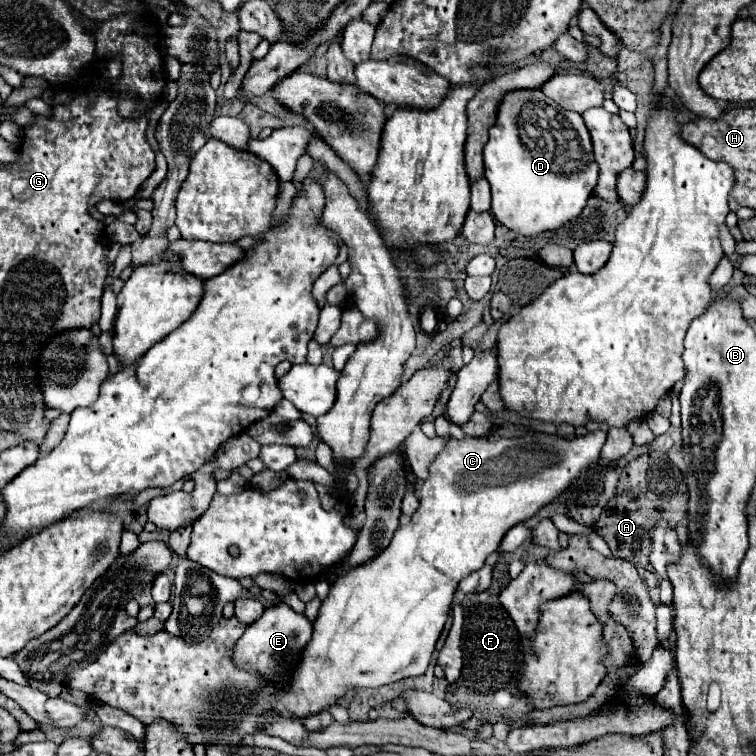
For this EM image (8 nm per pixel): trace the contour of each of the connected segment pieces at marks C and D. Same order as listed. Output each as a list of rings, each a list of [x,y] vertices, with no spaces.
[[[602,430],[572,438],[542,432],[526,432],[522,438],[510,440],[498,434],[480,438],[466,436],[462,440],[450,438],[428,466],[428,478],[420,490],[420,506],[406,528],[396,530],[392,544],[380,552],[372,564],[342,574],[330,588],[314,622],[314,640],[304,650],[304,660],[300,660],[300,668],[296,668],[286,686],[274,686],[258,674],[232,668],[232,660],[228,660],[228,656],[232,656],[232,644],[236,644],[246,628],[234,616],[230,620],[222,618],[210,638],[200,644],[186,644],[166,630],[152,636],[138,636],[128,630],[118,636],[96,662],[68,674],[66,686],[86,692],[92,700],[120,708],[144,724],[150,724],[158,716],[176,722],[192,744],[236,744],[244,734],[258,732],[260,720],[256,720],[256,716],[270,710],[286,718],[304,718],[338,702],[350,688],[378,688],[402,678],[420,676],[426,672],[438,636],[448,620],[458,582],[484,566],[486,558],[500,548],[504,534],[512,526],[532,518],[540,508],[568,490],[580,472],[598,460],[604,440],[606,434]]]
[[[542,90],[510,92],[498,110],[498,124],[490,128],[490,140],[484,148],[484,176],[492,188],[492,214],[506,228],[522,236],[536,236],[558,230],[574,220],[592,196],[598,180],[598,164],[592,152],[592,140],[580,114],[560,108]]]

